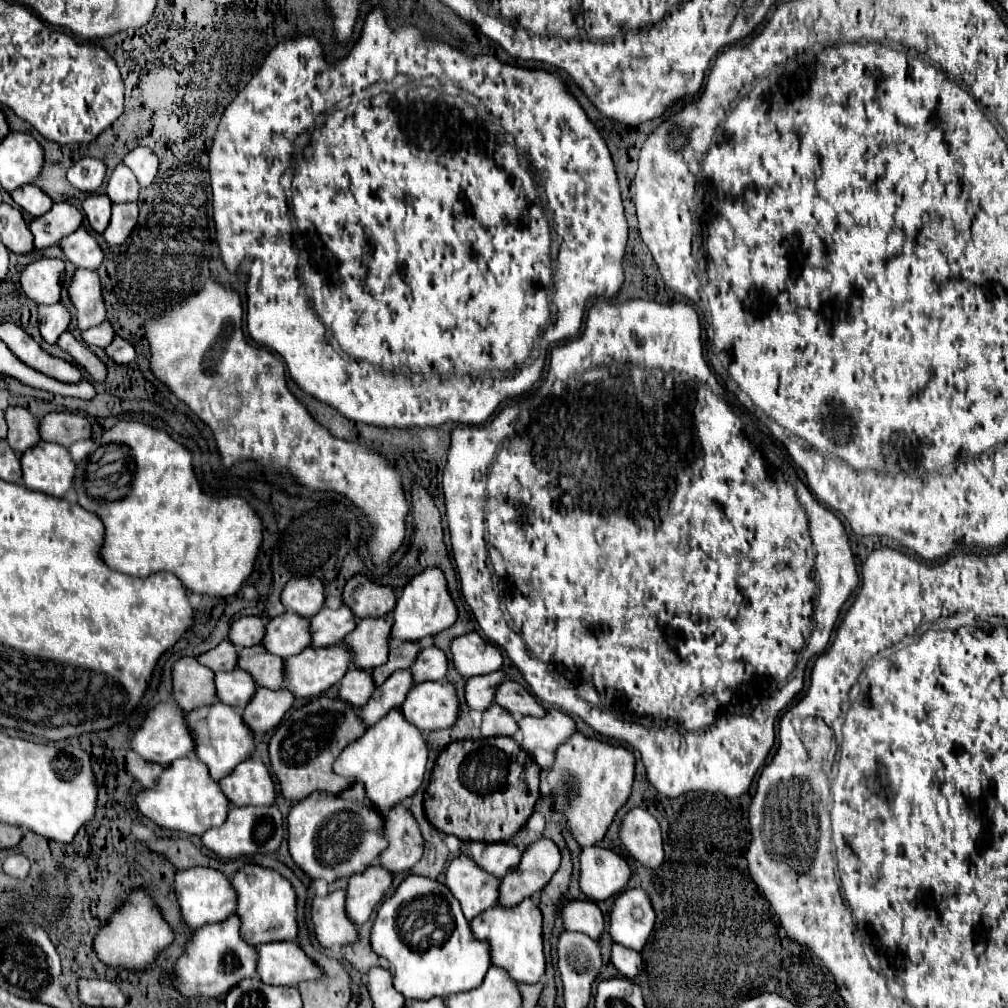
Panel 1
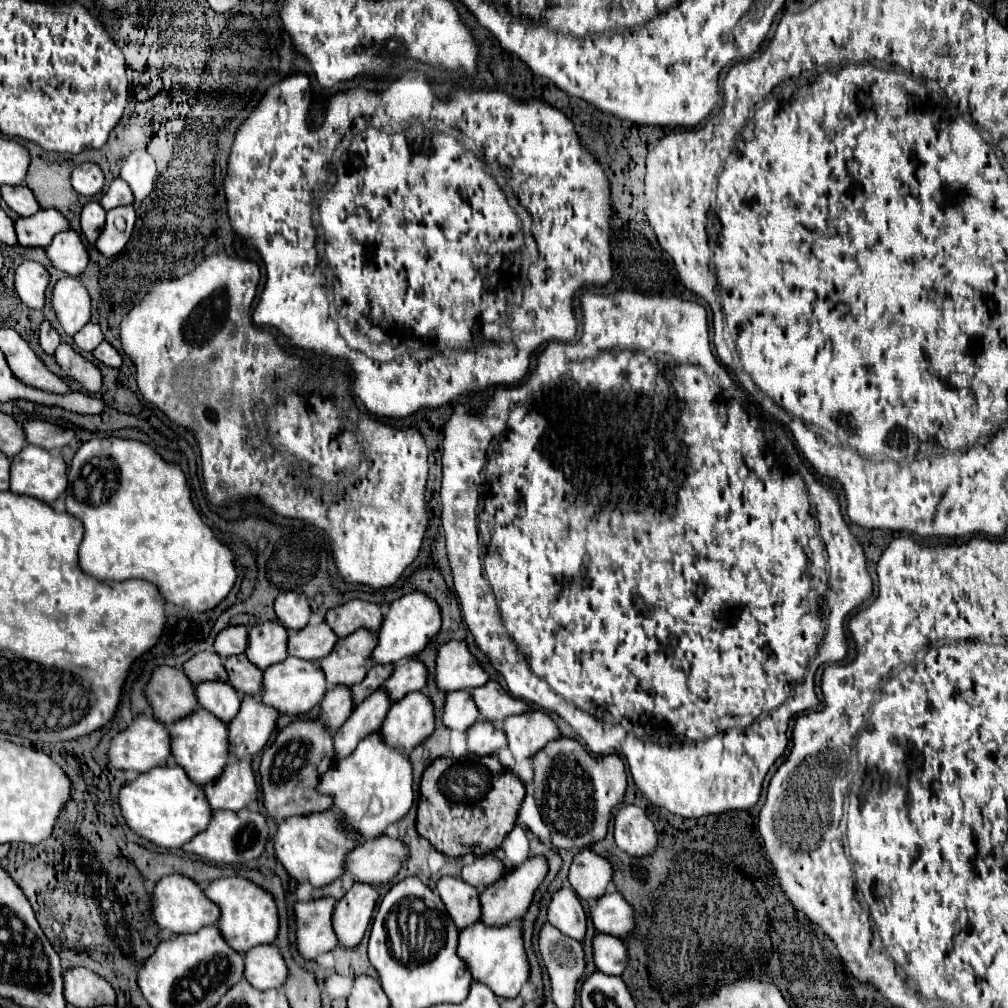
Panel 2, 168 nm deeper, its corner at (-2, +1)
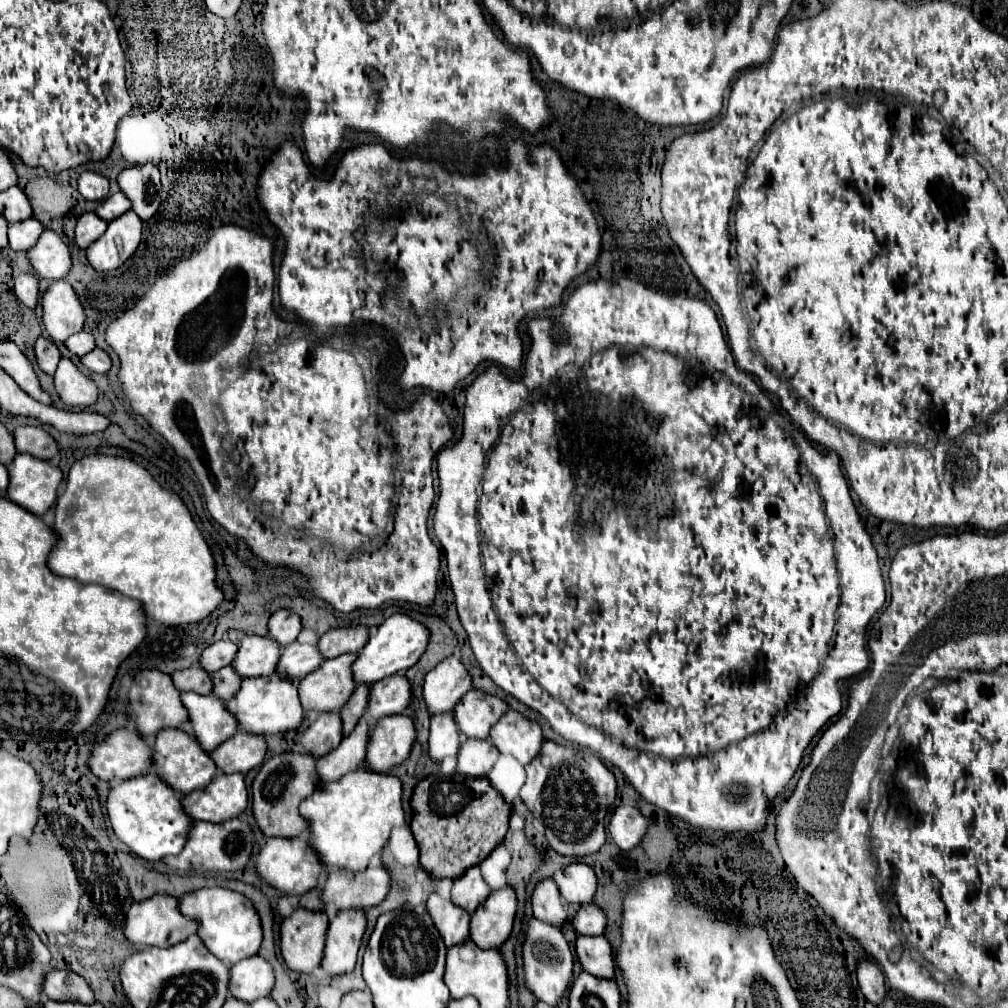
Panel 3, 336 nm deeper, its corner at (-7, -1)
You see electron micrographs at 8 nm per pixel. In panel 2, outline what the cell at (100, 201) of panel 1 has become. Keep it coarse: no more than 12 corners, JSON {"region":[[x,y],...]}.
{"region":[[89,202],[81,212],[81,232],[95,244],[105,224],[105,210]]}

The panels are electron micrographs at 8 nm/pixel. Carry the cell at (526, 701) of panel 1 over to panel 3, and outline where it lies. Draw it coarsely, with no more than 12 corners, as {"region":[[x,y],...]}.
{"region":[[470,690],[454,706],[464,736],[488,738],[508,702]]}

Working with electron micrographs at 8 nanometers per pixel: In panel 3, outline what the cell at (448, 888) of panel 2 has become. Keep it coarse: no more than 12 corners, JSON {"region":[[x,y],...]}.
{"region":[[430,894],[434,926],[446,946],[468,940],[472,914]]}

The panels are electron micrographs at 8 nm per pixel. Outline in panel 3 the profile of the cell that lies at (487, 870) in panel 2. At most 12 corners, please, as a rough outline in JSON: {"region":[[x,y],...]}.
{"region":[[478,866],[454,880],[452,900],[474,912],[490,896]]}

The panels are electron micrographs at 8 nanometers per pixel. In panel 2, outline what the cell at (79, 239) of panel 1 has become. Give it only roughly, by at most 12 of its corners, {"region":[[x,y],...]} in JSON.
{"region":[[73,230],[53,236],[47,258],[53,268],[79,276],[89,254]]}

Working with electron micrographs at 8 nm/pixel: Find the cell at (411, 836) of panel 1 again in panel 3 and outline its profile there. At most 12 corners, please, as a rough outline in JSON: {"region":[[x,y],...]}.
{"region":[[382,864],[360,874],[330,872],[328,912],[370,908],[386,898],[392,874]]}

